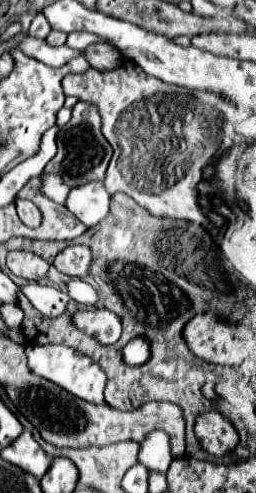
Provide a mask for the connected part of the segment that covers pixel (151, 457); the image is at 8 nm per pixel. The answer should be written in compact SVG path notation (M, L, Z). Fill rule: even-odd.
M153 430L145 442L141 442L139 462L153 472L165 474L171 464L171 450L169 450L169 436L163 430Z

